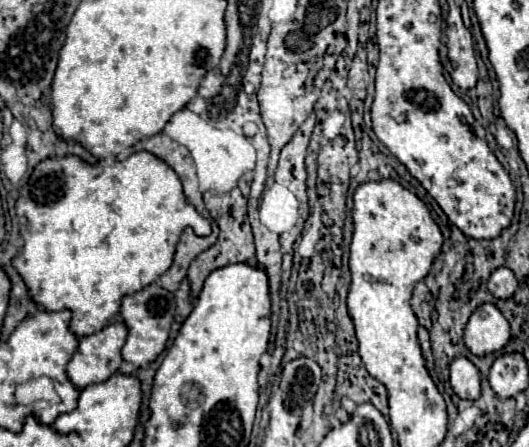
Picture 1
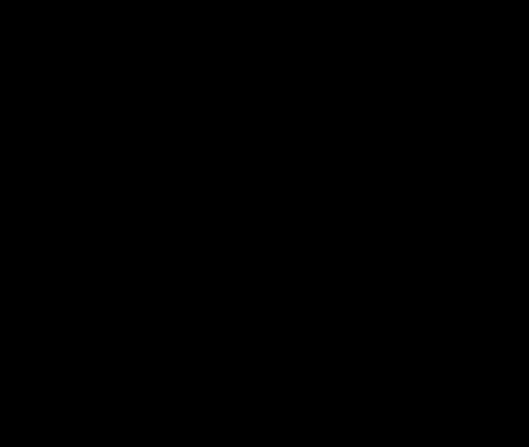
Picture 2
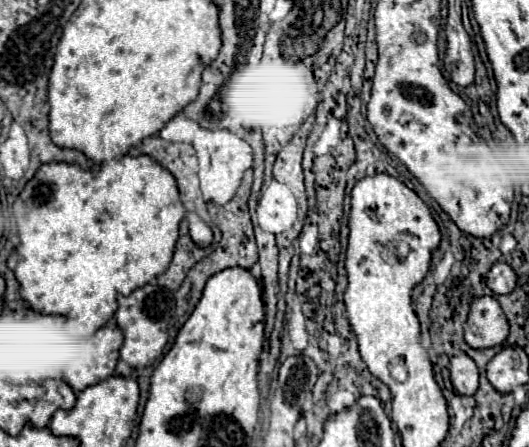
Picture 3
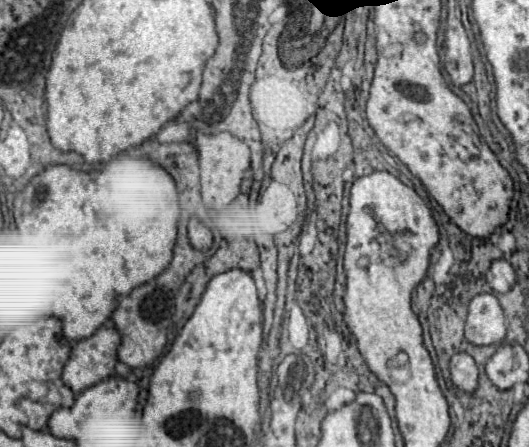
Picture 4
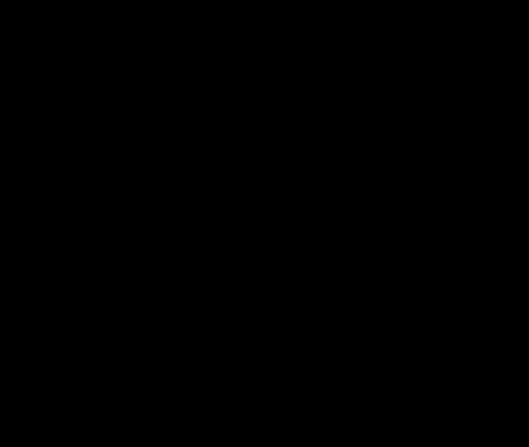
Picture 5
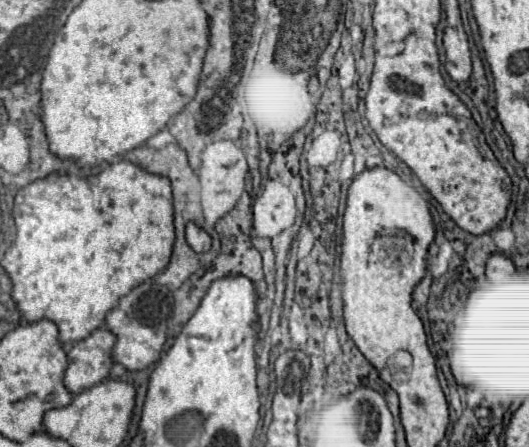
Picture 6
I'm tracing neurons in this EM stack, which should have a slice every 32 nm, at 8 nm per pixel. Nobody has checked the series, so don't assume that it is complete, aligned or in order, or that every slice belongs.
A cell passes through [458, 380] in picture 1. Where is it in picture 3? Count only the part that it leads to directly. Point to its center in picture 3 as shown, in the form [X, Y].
[465, 378]

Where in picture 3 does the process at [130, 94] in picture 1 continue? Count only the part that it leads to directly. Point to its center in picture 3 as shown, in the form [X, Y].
[133, 55]

